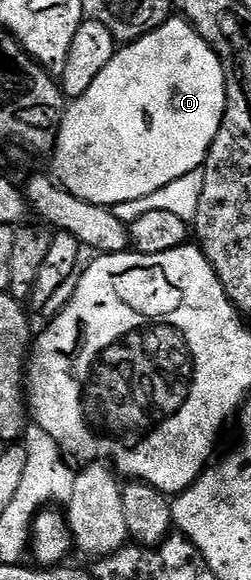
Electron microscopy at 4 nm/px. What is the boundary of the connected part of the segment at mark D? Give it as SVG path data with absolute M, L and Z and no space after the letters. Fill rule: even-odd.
M170 16L163 25L152 30L147 36L122 45L113 55L111 64L107 64L107 68L103 68L103 72L99 72L99 76L93 81L91 88L87 88L87 92L83 92L83 96L74 98L68 103L65 118L57 128L55 145L51 150L54 170L52 173L55 175L56 181L66 190L91 204L112 208L119 204L127 204L127 200L143 200L143 196L151 196L151 192L159 192L159 188L167 188L167 184L171 184L171 180L179 180L179 176L187 176L187 172L204 167L205 157L208 156L211 144L219 132L224 115L225 73L221 67L219 56L199 37L190 22L180 16Z

